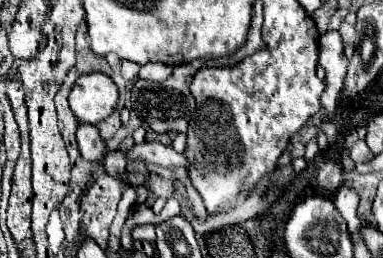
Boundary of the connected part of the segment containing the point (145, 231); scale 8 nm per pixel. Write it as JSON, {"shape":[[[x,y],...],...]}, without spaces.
{"shape":[[[142,225],[134,228],[132,232],[134,240],[152,242],[156,240],[155,227]]]}

